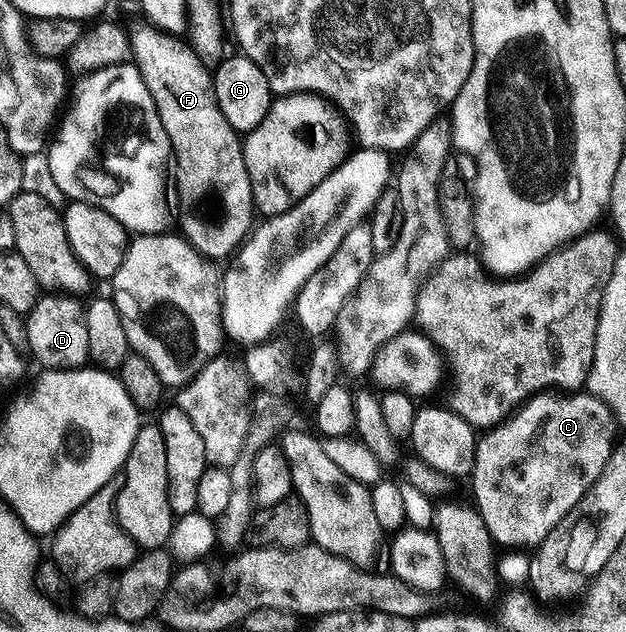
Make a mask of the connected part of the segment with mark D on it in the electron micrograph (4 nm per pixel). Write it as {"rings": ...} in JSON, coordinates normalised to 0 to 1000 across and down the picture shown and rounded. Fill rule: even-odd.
{"rings":[[[75,462],[59,473],[43,506],[43,549],[77,585],[123,585],[142,573],[142,530],[136,521],[139,498],[125,470],[99,462]]]}

